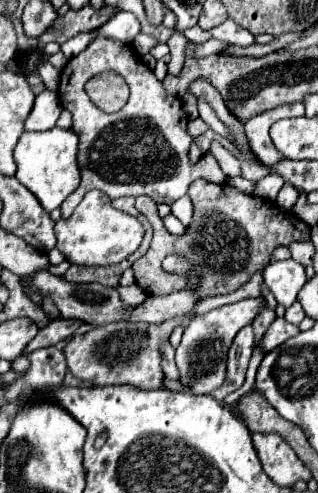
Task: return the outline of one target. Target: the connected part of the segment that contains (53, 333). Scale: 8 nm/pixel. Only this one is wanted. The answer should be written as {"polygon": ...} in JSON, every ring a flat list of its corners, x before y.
{"polygon":[[54,319,50,321,44,329,38,331,38,335,26,345,26,353,32,353,36,349,42,349,42,347,50,347,50,345,56,345,58,341,64,341,68,339,78,327,82,327,84,323,82,321,72,321,72,319]]}

